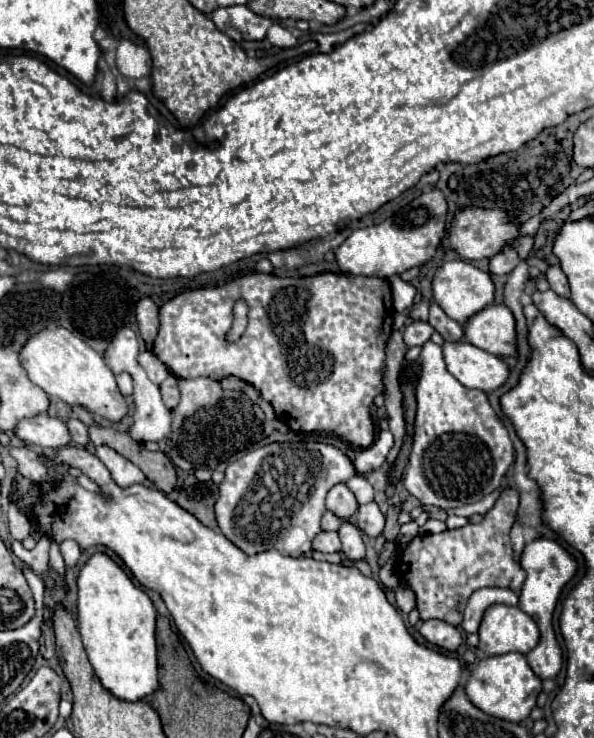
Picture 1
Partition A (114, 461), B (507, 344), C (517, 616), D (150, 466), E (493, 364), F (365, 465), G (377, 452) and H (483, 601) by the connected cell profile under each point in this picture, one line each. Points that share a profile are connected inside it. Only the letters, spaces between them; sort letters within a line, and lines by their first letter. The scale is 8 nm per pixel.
A
B
C
D
E
F G
H

